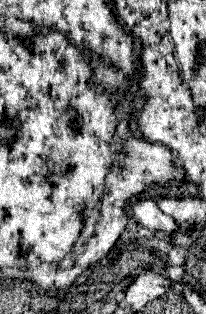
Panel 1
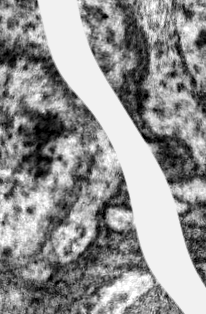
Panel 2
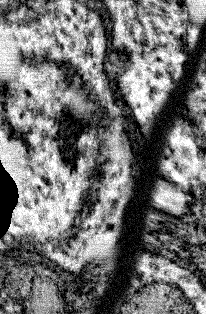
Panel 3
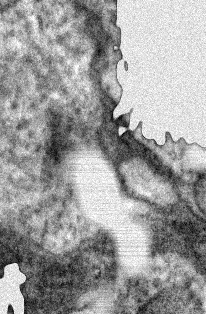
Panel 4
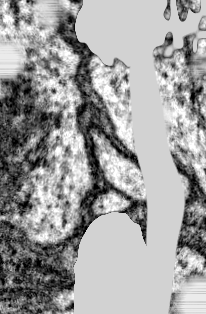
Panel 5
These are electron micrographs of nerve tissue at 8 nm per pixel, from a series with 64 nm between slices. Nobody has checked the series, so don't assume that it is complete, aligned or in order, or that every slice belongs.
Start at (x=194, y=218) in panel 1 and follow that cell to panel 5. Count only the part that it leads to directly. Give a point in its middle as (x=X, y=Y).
(x=123, y=174)

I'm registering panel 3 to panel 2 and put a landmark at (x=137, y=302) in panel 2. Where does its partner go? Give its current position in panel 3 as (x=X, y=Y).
(x=136, y=290)

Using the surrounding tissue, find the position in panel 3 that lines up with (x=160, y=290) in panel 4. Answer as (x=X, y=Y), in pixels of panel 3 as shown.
(x=145, y=284)

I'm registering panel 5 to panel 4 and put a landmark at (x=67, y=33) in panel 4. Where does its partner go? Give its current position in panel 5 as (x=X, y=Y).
(x=50, y=38)

